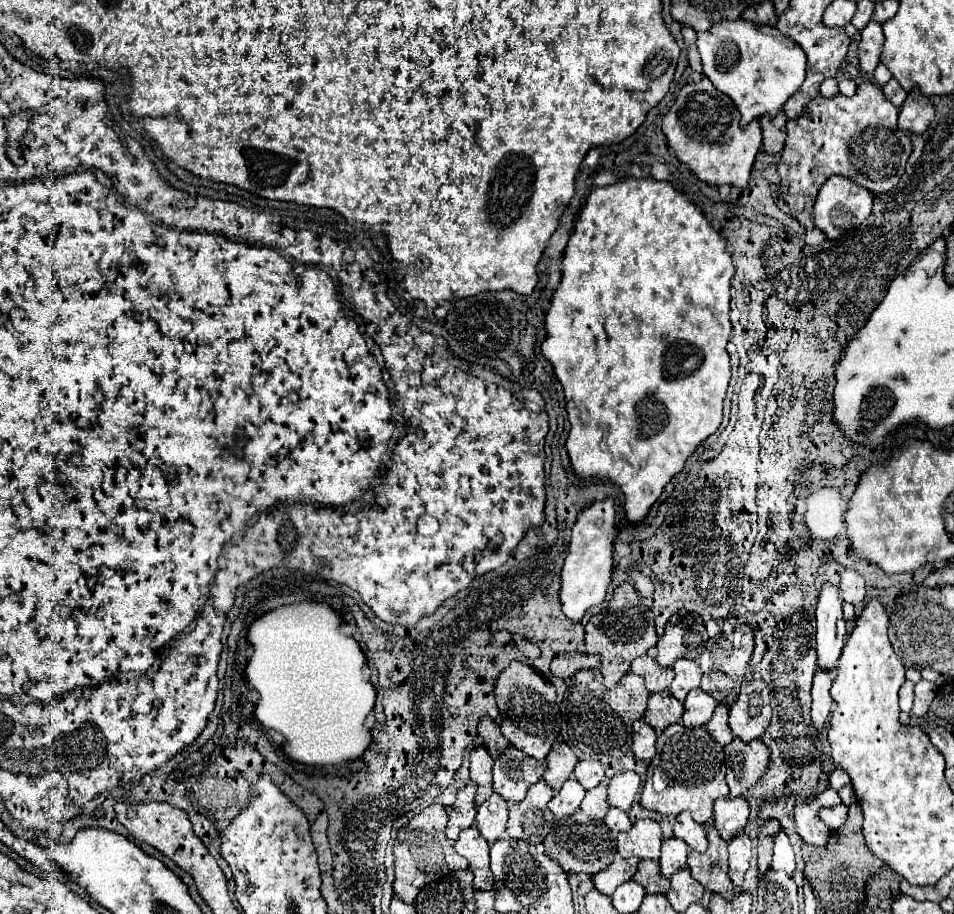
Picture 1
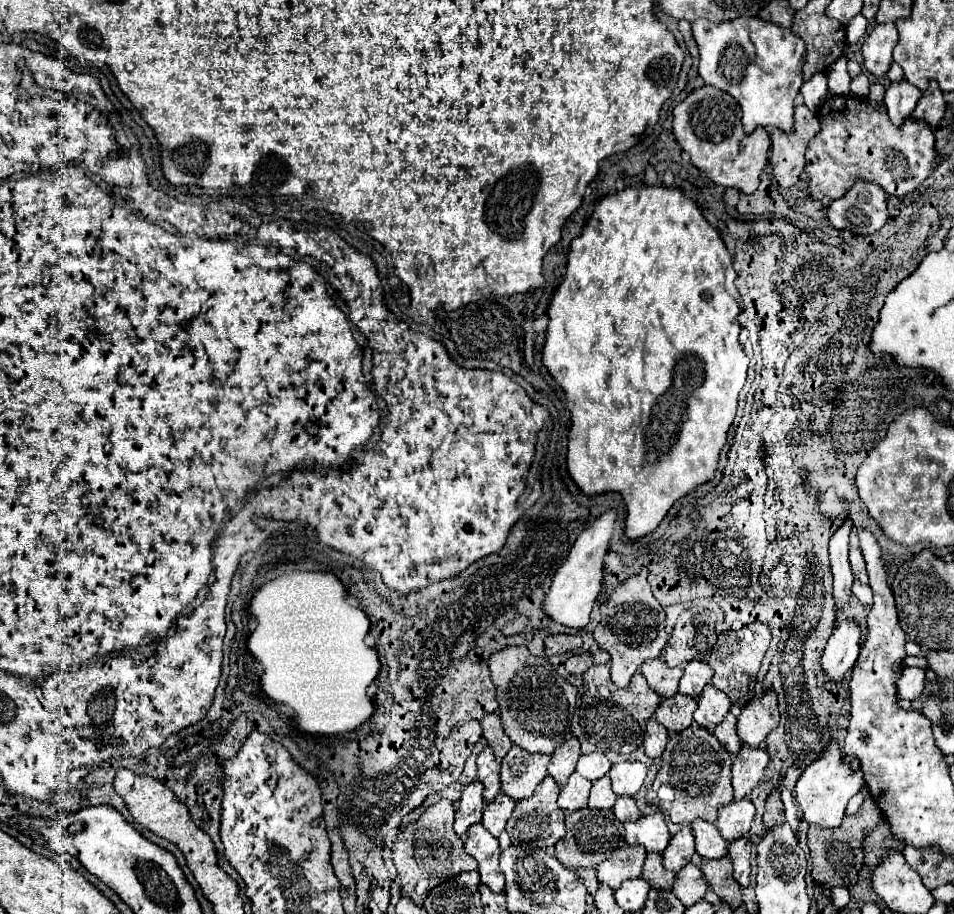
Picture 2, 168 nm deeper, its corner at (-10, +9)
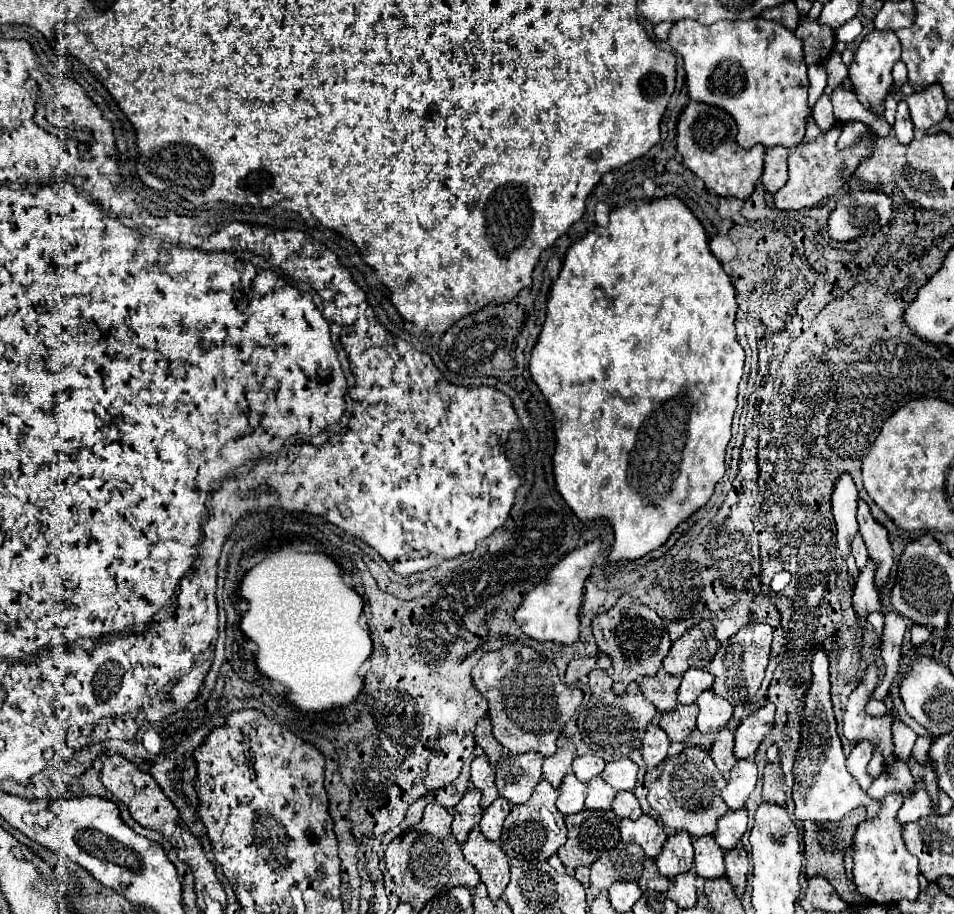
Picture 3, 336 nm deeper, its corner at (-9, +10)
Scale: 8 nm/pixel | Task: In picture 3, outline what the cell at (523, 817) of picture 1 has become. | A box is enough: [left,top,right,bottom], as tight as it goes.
[500,781,566,861]

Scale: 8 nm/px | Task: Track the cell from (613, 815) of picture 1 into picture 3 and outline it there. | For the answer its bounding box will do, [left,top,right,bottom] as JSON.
[612,791,642,819]

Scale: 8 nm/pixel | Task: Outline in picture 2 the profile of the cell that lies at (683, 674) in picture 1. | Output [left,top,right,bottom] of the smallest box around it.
[679,660,713,698]

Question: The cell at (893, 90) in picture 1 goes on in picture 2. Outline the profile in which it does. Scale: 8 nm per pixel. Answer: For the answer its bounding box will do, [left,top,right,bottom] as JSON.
[885,80,921,126]

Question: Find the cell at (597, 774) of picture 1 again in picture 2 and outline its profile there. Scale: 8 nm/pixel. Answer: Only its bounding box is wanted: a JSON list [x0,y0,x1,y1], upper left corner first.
[577,752,611,782]

